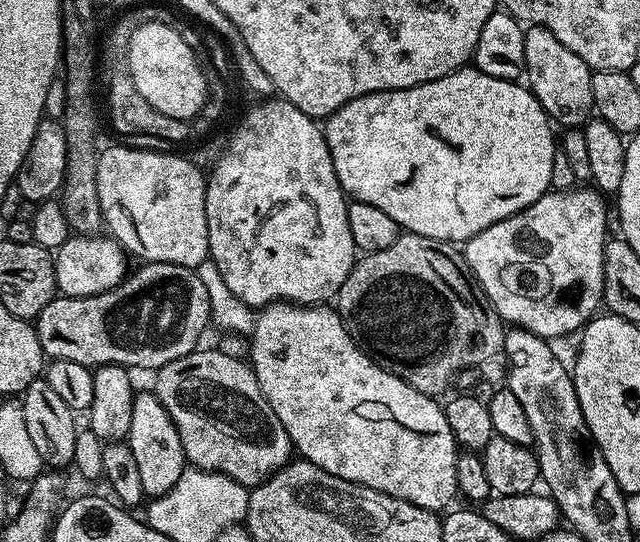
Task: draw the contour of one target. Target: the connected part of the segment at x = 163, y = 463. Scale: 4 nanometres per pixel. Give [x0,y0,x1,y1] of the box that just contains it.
[128,391,188,498]

